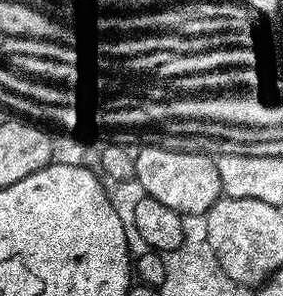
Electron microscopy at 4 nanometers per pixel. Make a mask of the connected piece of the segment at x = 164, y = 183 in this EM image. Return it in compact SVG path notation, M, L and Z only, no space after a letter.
M161 143L136 150L133 177L141 184L140 192L144 196L159 199L159 203L171 207L171 211L191 217L206 214L223 196L219 183L219 167L214 158L171 150Z

